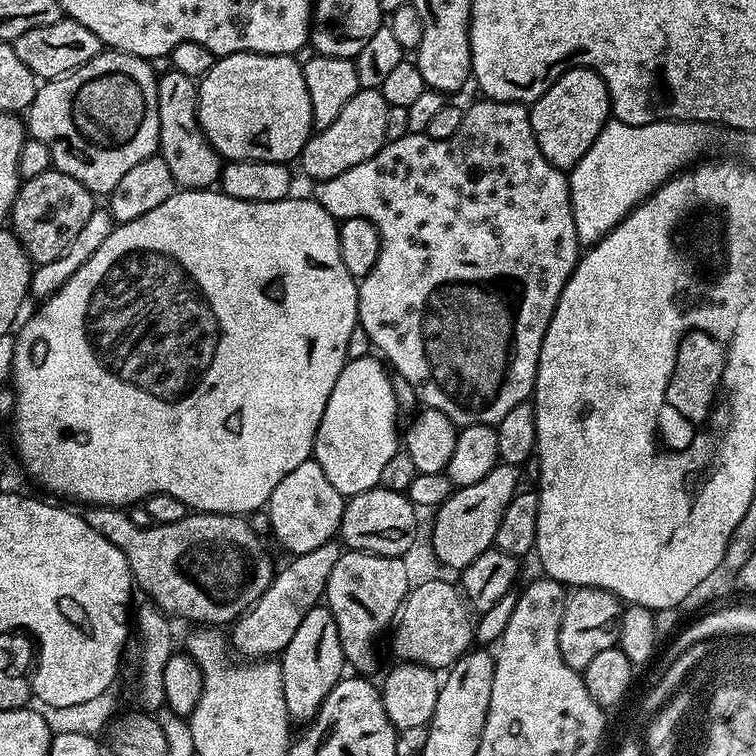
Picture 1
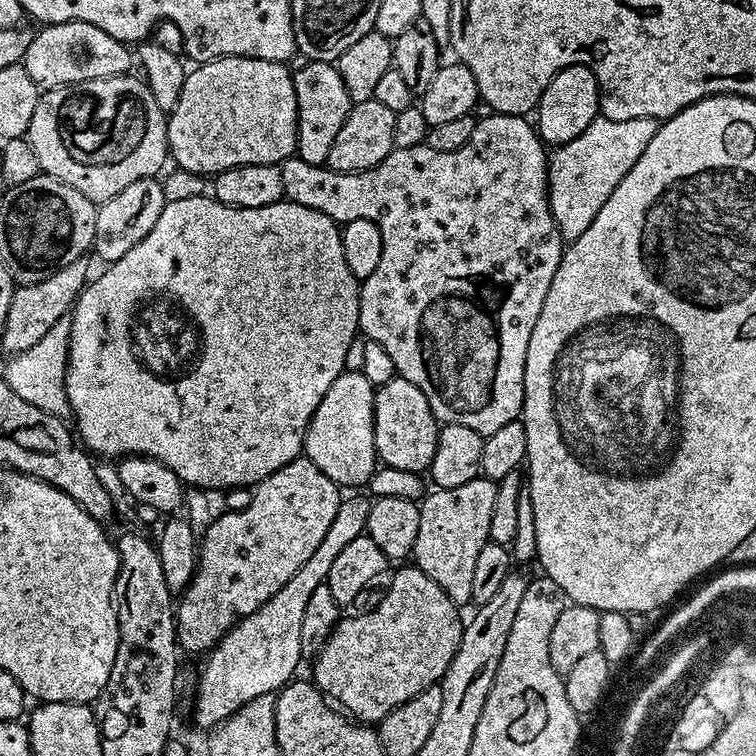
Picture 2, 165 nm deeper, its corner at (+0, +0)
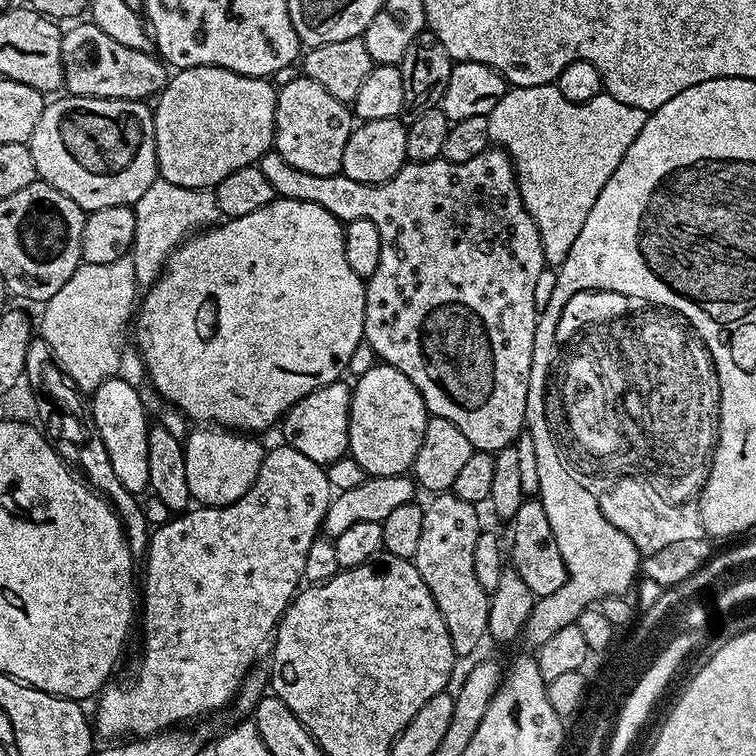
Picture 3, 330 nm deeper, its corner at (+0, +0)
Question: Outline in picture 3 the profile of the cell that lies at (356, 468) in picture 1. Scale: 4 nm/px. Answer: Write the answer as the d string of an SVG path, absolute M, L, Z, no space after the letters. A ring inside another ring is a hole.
M344 382L327 384L299 400L282 417L284 424L283 443L310 458L310 462L327 466L338 458L348 455L348 423L350 422L350 402L352 389Z

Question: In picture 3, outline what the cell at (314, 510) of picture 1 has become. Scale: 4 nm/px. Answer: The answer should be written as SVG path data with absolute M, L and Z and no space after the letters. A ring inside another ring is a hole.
M287 446L280 448L269 447L264 454L264 461L258 470L258 478L233 504L223 504L221 508L211 506L196 506L191 510L173 515L164 524L159 525L151 533L146 561L144 566L144 649L140 652L140 665L136 668L136 677L128 680L125 684L109 683L99 693L96 704L96 716L94 712L94 728L97 733L104 736L116 736L112 738L143 738L154 736L157 732L177 726L196 722L199 716L208 716L219 708L224 708L233 703L236 693L244 685L244 679L253 671L256 655L260 647L269 643L270 637L275 633L277 624L284 616L284 611L292 603L304 580L304 567L306 566L306 554L310 546L316 541L318 533L324 523L324 515L330 506L334 489L328 481L327 471L321 465L310 462L306 454Z

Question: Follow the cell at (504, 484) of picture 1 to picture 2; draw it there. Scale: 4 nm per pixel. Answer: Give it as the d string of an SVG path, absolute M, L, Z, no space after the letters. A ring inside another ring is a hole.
M477 478L453 488L436 488L419 501L418 538L411 559L458 606L472 600L474 565L482 546L490 541L490 518L494 514L497 481Z

